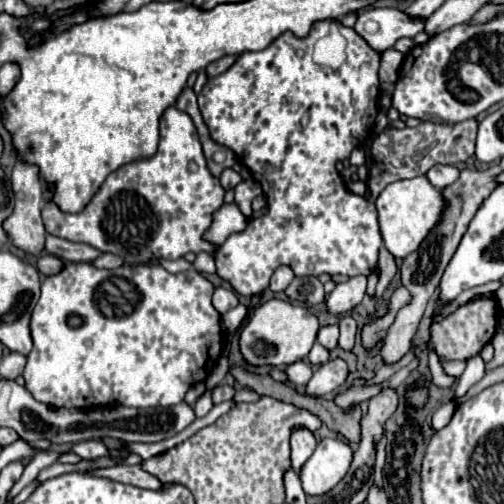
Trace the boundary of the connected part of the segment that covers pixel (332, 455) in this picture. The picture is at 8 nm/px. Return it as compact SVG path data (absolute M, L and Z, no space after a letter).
M331 438L321 440L299 473L305 494L307 496L327 494L347 474L351 458L353 452L349 444Z

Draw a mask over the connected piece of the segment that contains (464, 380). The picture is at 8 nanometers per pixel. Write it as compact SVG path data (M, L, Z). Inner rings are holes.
M473 356L467 360L467 368L465 372L459 376L457 386L455 386L455 398L463 396L477 380L481 380L485 374L485 362L481 360L481 356Z

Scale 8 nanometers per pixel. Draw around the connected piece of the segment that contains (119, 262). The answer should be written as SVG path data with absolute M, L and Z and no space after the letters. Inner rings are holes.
M103 254L93 262L93 266L97 266L97 268L119 268L119 266L123 266L123 258L115 256L115 254Z

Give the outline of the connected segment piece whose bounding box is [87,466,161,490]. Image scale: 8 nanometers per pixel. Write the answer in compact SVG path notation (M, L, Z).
M109 466L109 468L95 468L95 470L87 470L89 476L101 476L101 478L109 478L113 482L123 482L123 484L133 484L139 488L151 488L157 490L161 488L161 482L143 472L139 466Z

